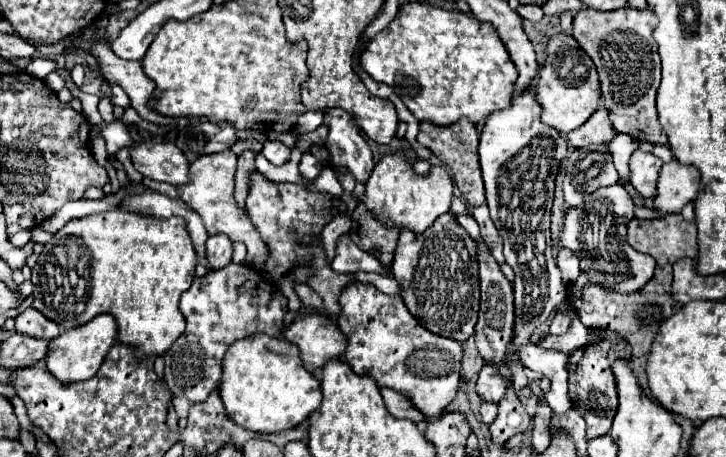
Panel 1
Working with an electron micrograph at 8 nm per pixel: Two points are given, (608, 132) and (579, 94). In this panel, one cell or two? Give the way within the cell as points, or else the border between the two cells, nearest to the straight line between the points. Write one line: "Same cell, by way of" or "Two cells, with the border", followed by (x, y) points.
Two cells, with the border (565, 136), (586, 124), (587, 120), (590, 120), (591, 116), (595, 115), (595, 112), (602, 103)

